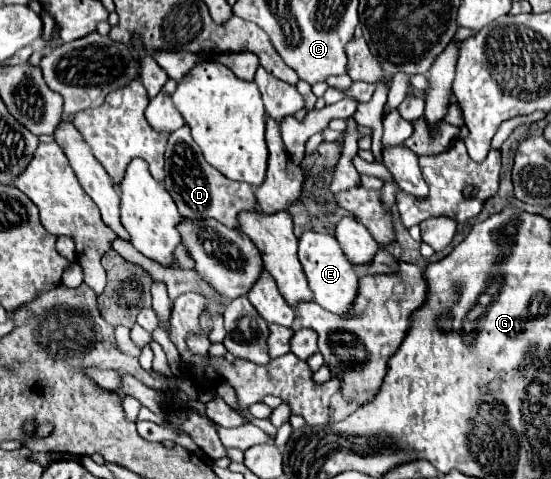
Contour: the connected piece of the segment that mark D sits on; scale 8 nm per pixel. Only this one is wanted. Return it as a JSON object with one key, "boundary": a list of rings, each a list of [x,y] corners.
{"boundary":[[[182,126],[180,130],[172,132],[166,146],[166,180],[164,186],[174,198],[178,210],[186,218],[216,218],[218,222],[226,226],[238,226],[236,214],[242,210],[256,208],[256,198],[246,182],[234,182],[226,180],[222,172],[218,172],[214,166],[210,166],[198,144],[190,136],[190,128]]]}

